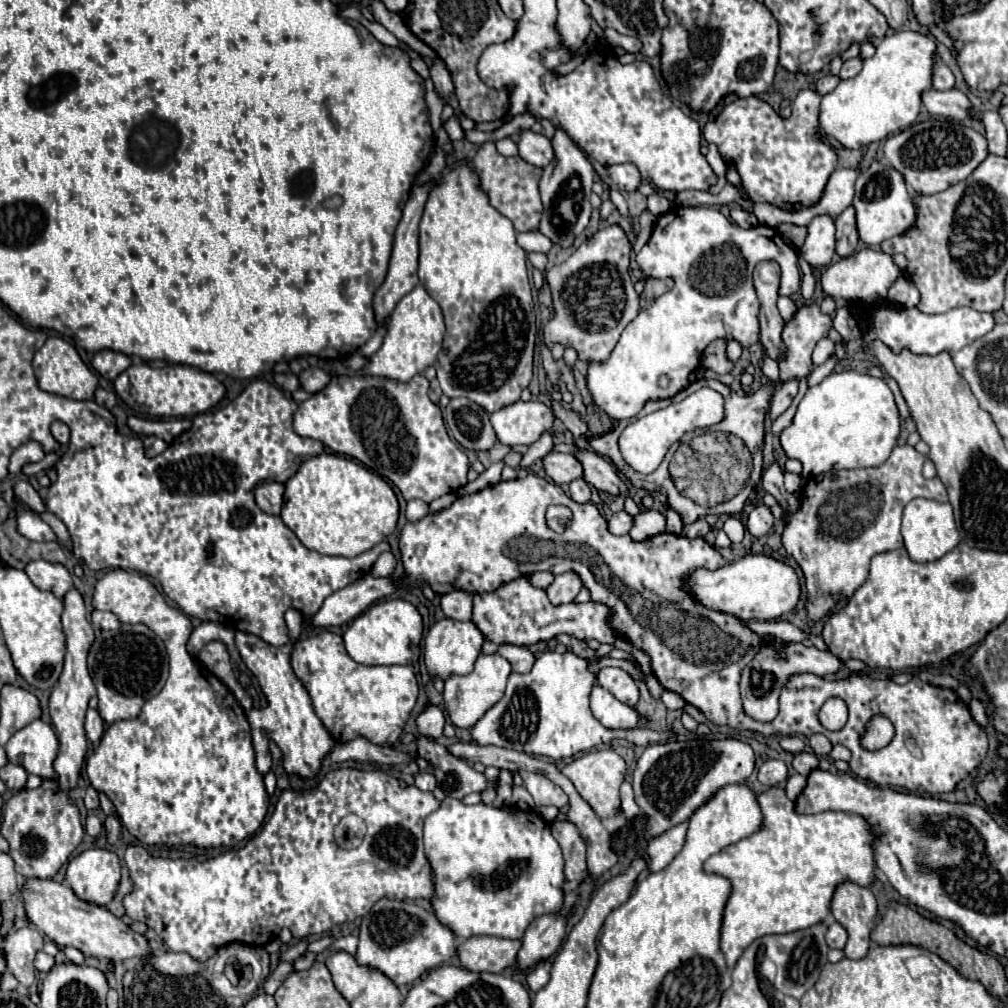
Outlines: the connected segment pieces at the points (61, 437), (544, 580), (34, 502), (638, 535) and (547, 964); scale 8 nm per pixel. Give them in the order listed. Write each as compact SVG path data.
M55 421L55 423L51 425L51 433L53 433L53 437L59 441L61 447L65 447L65 445L69 443L69 427L67 427L63 421Z
M537 571L537 573L533 573L531 577L531 583L535 585L535 587L539 587L539 589L547 589L551 583L553 583L553 573L549 573L549 571Z
M19 481L19 483L15 485L15 495L17 495L25 505L29 505L33 511L37 511L37 513L45 513L45 511L47 511L43 499L39 497L39 493L37 493L27 481Z
M631 497L625 499L625 511L633 517L633 527L629 535L635 541L643 541L647 537L653 537L655 533L663 533L667 527L667 515L657 509L645 509L637 505Z
M541 961L535 967L527 971L527 985L531 991L539 991L549 983L549 971L551 971L551 961Z

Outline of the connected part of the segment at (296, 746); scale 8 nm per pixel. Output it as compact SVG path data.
M289 609L285 613L285 623L289 627L291 641L283 647L273 647L259 637L243 631L235 631L235 645L239 655L243 657L245 665L253 671L253 675L259 679L259 685L263 693L267 695L269 705L265 709L251 709L247 713L249 725L251 725L252 742L256 755L256 767L262 774L271 770L272 758L269 751L270 739L273 739L279 749L283 751L283 767L289 775L297 775L303 781L311 781L319 775L323 759L333 751L335 741L323 727L321 719L315 715L311 697L307 689L301 685L301 681L295 677L291 669L291 647L295 639L303 631L303 615L297 609Z

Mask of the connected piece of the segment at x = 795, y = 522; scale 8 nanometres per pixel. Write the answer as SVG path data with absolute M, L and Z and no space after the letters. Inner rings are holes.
M897 445L891 453L891 457L875 469L857 469L857 471L829 471L821 473L819 477L809 477L807 485L803 487L801 493L801 505L799 509L785 521L783 525L783 547L787 549L789 555L795 557L795 561L801 565L805 577L807 577L807 591L815 595L815 583L819 585L821 593L831 593L833 603L841 597L851 597L859 585L867 579L867 565L873 555L883 553L883 551L893 551L903 547L903 537L899 533L901 527L901 515L903 509L909 501L923 497L923 499L933 499L939 503L947 501L947 491L943 483L935 479L925 479L921 469L923 463L927 461L925 455L917 453L909 445Z

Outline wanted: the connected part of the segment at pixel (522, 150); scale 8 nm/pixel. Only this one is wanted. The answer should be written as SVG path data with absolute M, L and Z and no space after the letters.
M531 129L519 133L517 147L519 147L519 157L535 167L545 167L553 159L551 141L541 133L533 133Z

